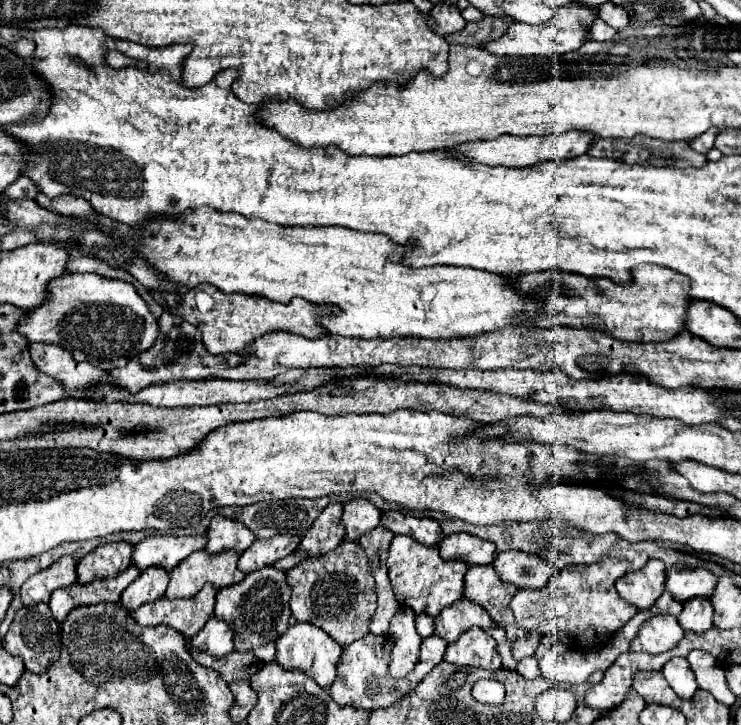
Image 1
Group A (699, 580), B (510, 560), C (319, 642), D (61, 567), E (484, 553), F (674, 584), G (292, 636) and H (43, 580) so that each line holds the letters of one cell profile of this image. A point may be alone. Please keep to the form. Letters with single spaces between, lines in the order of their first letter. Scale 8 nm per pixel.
A F
B
C G
D H
E

